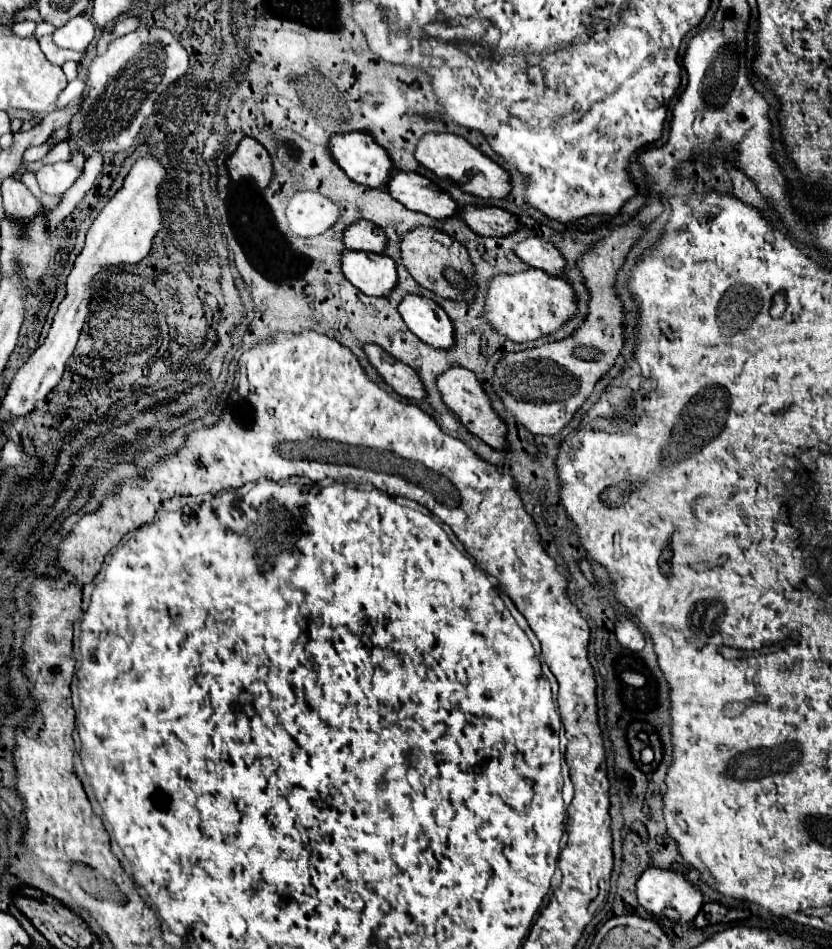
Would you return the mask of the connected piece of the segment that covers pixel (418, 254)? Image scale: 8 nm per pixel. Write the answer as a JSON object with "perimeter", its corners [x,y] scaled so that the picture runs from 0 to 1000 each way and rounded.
{"perimeter":[[[502,239],[493,246],[486,248],[483,252],[483,258],[481,258],[481,264],[483,264],[483,273],[486,273],[486,279],[488,283],[493,286],[493,290],[500,294],[502,300],[507,300],[510,305],[514,307],[522,307],[524,311],[534,313],[534,315],[543,315],[543,317],[558,317],[558,319],[567,319],[563,315],[555,315],[553,313],[553,307],[546,305],[531,290],[531,286],[536,281],[543,281],[548,286],[555,286],[560,292],[570,292],[570,283],[567,283],[567,273],[560,264],[558,258],[553,258],[550,254],[543,254],[543,258],[534,258],[529,254],[522,252],[522,241],[519,239]]]}

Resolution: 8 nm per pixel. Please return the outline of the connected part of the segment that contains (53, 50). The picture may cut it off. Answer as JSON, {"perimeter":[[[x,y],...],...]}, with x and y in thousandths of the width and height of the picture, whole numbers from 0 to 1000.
{"perimeter":[[[60,37],[48,39],[48,52],[53,54],[55,62],[63,64],[65,68],[75,68],[77,64],[91,64],[99,66],[99,62],[103,60],[103,56],[94,56],[94,54],[82,54],[82,52],[72,52]]]}

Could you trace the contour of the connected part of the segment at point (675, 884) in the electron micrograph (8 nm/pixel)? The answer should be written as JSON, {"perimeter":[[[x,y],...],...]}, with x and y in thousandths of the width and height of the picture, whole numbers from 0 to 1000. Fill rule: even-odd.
{"perimeter":[[[779,914],[764,933],[767,952],[788,966],[803,966],[803,956],[817,962],[817,970],[832,970],[844,956],[844,941],[820,920]]]}

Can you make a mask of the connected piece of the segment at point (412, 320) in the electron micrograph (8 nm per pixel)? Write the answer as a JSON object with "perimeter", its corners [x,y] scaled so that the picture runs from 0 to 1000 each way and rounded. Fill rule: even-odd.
{"perimeter":[[[490,311],[478,328],[493,349],[512,364],[526,368],[541,368],[546,364],[546,342],[541,334],[514,313]]]}

